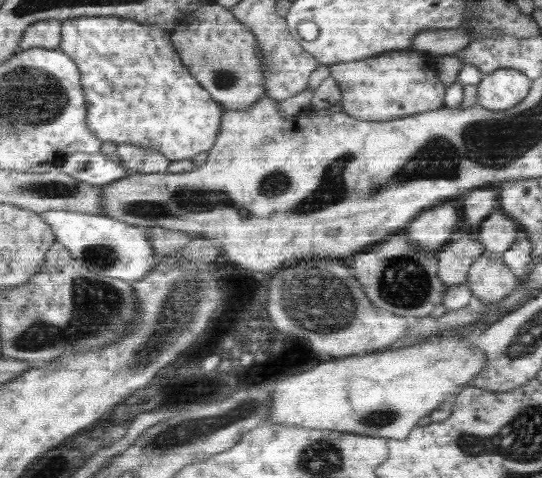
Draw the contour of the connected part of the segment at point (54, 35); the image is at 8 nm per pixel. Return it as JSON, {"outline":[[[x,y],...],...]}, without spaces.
{"outline":[[[46,20],[27,29],[20,51],[31,48],[61,49],[64,39],[64,22],[62,20]]]}

